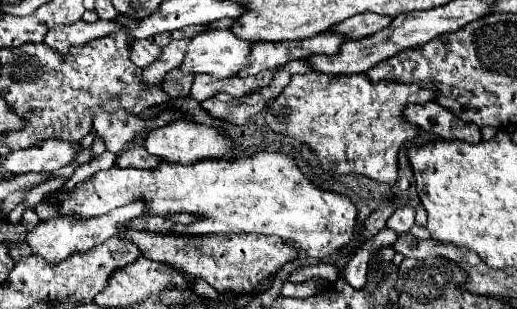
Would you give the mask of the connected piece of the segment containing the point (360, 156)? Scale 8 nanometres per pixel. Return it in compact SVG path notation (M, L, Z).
M309 71L307 75L291 77L283 93L269 101L265 121L277 135L307 143L325 173L359 173L393 185L397 181L397 153L405 141L417 135L417 127L403 121L401 111L409 103L427 103L431 99L435 99L435 93L419 85L393 81L373 85L361 73L331 77Z

